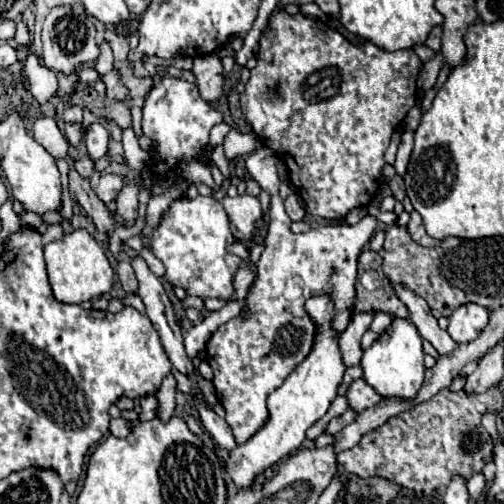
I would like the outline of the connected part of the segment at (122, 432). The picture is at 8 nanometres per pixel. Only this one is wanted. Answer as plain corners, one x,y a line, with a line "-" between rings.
111,418
111,434
117,436
117,438
125,438
129,434
129,428
127,428
127,420
123,418

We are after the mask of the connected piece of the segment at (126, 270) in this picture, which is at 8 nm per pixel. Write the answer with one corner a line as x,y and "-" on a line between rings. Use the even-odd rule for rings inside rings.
127,258
119,262
117,276
119,276
119,282
127,294
137,294
137,278
135,278
135,272
133,272
131,262

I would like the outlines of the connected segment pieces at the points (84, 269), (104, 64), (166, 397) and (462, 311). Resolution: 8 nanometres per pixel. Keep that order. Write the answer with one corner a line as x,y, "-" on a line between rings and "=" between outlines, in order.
73,230
65,234
61,240
55,240
45,246
45,262
47,262
47,274
49,284
59,302
65,304
81,304
85,300
91,300
93,296
107,294
113,286
113,268
107,260
107,254
103,246
85,230
=
105,41
99,42
98,46
101,56
95,60
95,68
99,74
107,74
113,70
113,54
111,54
111,48
=
171,372
169,376
165,376
161,388
157,390
157,400
159,400
157,418
169,420
173,416
173,410
175,410
175,392
177,392
177,382
175,382
175,376
=
465,304
465,306
459,306
449,316
447,332
459,344
469,344
483,332
487,322
489,322
487,308
477,306
477,304

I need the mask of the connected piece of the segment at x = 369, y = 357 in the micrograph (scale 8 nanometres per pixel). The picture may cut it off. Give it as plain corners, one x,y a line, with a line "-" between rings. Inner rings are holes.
393,318
391,326
387,326
385,332
365,350
361,358
363,378
383,398
413,398
423,384
423,356
423,338
419,336
415,324
409,318

